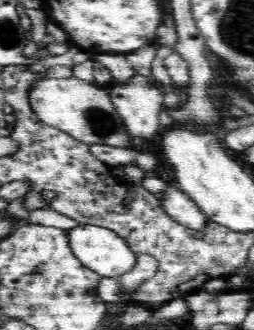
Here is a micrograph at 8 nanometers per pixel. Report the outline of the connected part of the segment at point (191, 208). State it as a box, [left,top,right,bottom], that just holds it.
[160,185,209,231]

